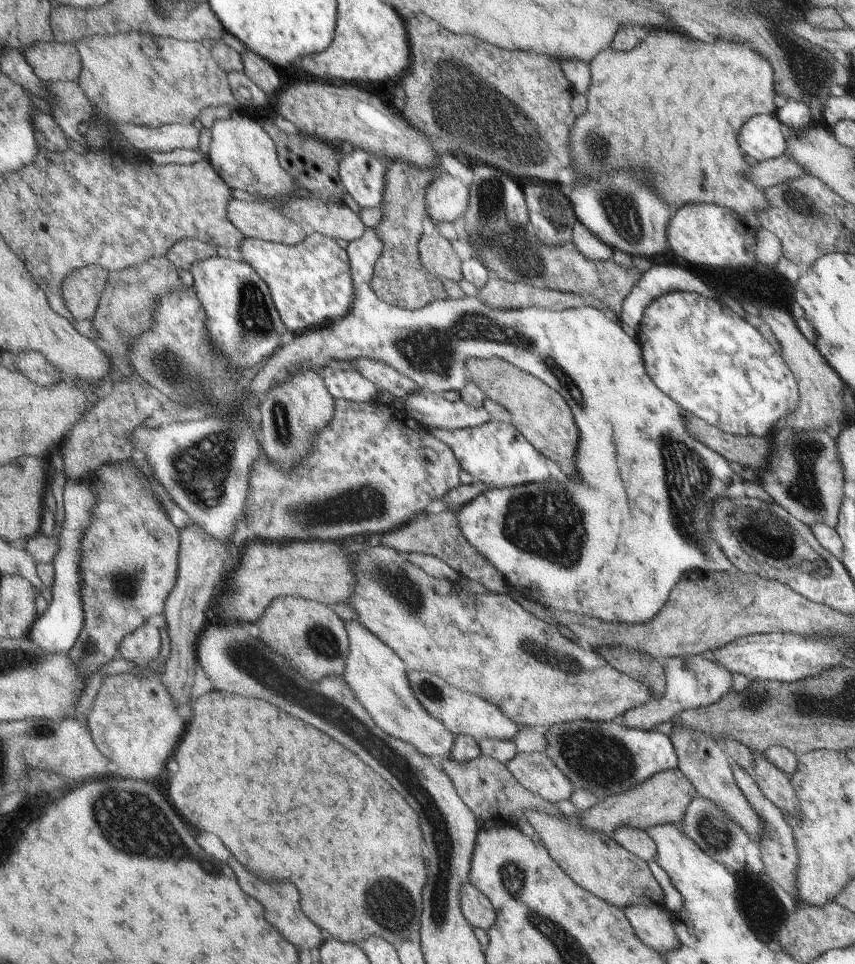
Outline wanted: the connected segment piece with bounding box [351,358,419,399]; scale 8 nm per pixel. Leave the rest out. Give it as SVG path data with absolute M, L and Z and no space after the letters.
M360 358L351 362L351 366L370 380L382 392L390 392L397 398L406 398L410 392L418 390L410 378L396 372L394 368L387 366L384 362L370 360L370 358Z

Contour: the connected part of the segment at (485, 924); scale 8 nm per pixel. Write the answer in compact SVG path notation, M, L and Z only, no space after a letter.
M470 881L461 887L461 902L463 914L472 926L478 926L485 931L495 926L496 912L490 899Z

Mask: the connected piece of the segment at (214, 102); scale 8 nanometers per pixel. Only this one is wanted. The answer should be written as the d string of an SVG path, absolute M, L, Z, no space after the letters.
M130 32L115 36L86 37L76 44L85 65L84 74L79 81L82 89L96 106L100 106L103 115L116 122L148 124L154 128L177 123L192 126L194 120L200 118L200 114L208 108L228 106L235 112L242 107L232 89L231 76L216 62L210 43L184 42L171 37Z

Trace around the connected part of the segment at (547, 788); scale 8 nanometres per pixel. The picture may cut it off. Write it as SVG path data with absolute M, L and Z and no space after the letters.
M542 752L517 753L505 766L526 790L549 802L556 804L560 800L569 800L575 790L560 768Z

